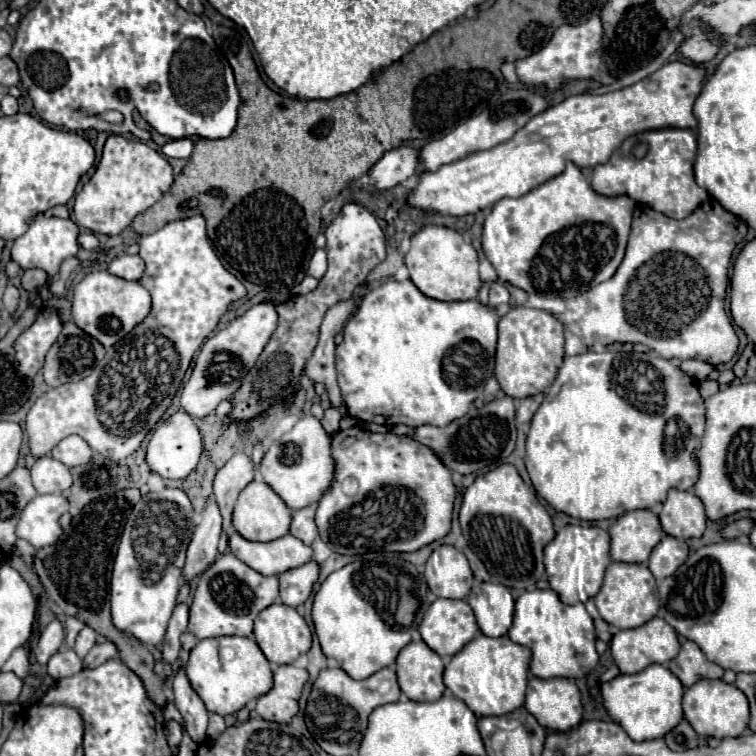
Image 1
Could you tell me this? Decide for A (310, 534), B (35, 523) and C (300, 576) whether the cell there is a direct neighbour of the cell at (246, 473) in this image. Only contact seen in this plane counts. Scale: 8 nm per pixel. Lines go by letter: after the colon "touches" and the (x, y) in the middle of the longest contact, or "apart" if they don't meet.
A: apart
B: apart
C: apart

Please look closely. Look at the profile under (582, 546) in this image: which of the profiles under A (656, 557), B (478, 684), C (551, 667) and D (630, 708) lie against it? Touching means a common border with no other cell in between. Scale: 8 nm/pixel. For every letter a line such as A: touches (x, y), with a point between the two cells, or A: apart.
A: apart
B: apart
C: touches (564, 601)
D: apart

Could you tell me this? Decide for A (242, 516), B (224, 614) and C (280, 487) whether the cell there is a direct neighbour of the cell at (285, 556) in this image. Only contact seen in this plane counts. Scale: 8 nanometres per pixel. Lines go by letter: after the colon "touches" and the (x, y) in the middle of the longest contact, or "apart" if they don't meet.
A: touches (259, 541)
B: touches (247, 564)
C: apart

